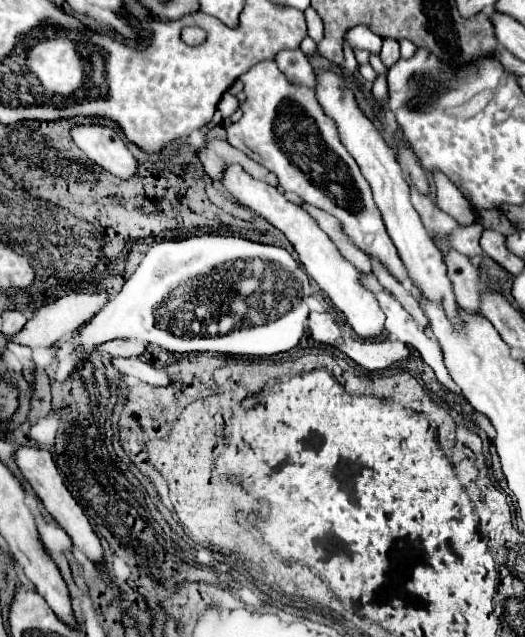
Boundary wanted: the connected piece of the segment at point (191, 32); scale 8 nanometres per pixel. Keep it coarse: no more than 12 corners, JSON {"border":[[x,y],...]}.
{"border":[[195,26],[181,30],[181,40],[185,44],[203,44],[205,32]]}

